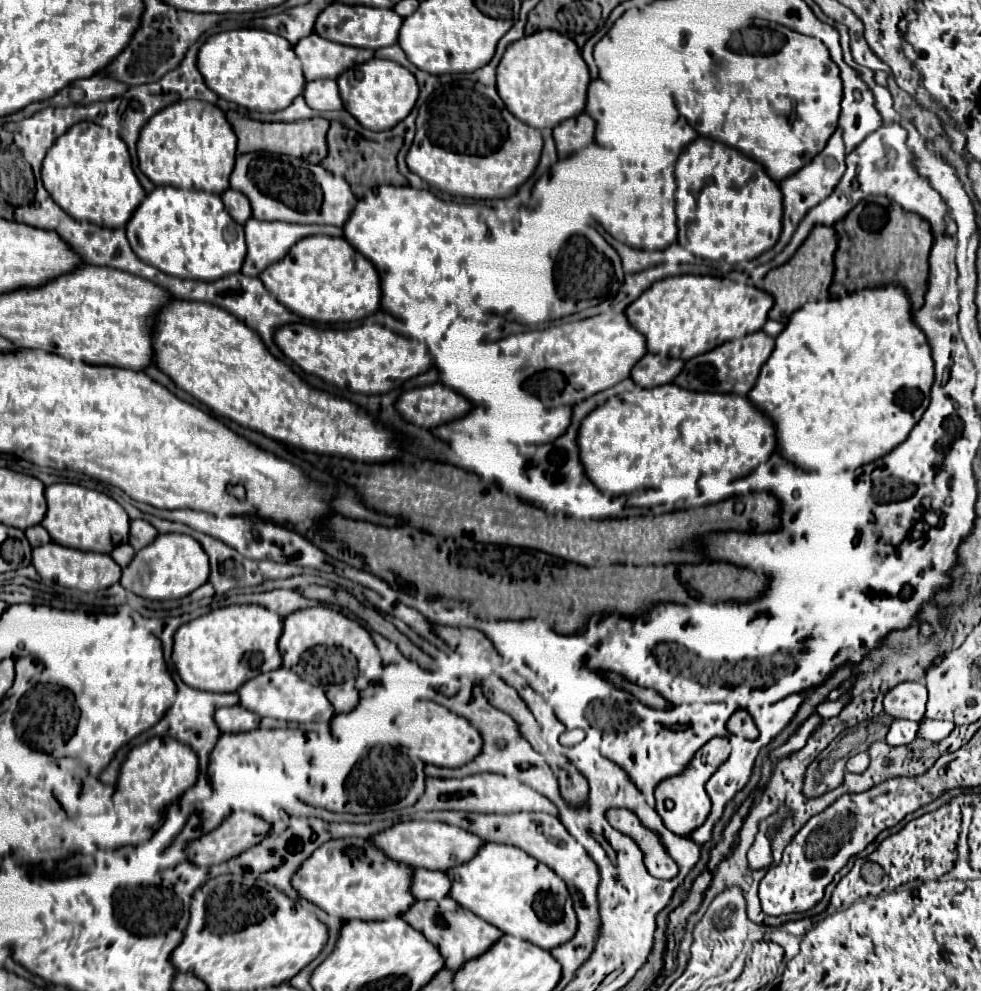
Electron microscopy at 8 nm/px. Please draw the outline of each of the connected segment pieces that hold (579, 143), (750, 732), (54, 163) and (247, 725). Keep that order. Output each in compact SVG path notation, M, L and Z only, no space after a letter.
M585 112L555 126L553 138L557 144L559 158L567 158L577 150L587 148L593 142L593 132L595 132L595 120Z
M737 710L737 712L735 712L735 722L737 722L737 732L739 732L741 736L745 736L747 740L755 740L755 738L759 736L759 732L757 732L757 728L755 728L755 722L753 722L753 718L749 716L747 710Z
M93 122L71 126L49 148L43 160L41 180L51 198L71 218L101 224L103 228L123 228L145 198L123 140Z
M227 706L215 712L215 722L221 732L243 732L259 726L259 716L247 712L243 706Z

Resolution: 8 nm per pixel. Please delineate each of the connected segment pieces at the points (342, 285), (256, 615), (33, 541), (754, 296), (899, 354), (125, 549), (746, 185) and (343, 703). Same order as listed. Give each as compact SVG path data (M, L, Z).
M307 236L283 256L265 268L259 278L285 308L313 322L353 322L379 310L379 276L375 266L363 258L345 238Z
M225 606L183 624L175 632L171 660L187 686L207 692L235 692L249 678L281 666L277 648L281 626L281 616L263 606Z
M31 526L31 528L27 528L25 530L25 536L27 536L27 540L29 540L29 544L33 546L33 548L37 548L37 546L43 546L43 544L47 544L47 542L51 542L51 538L49 538L49 534L47 534L47 530L43 528L43 526Z
M685 274L655 282L625 312L629 324L647 338L649 352L689 360L717 348L717 344L761 330L771 306L771 296L753 286L741 286L727 278Z
M899 284L893 286L881 286L881 288L873 288L873 290L859 290L835 300L825 300L825 302L811 302L805 304L803 308L799 308L797 312L793 312L791 320L787 322L785 330L775 338L775 348L769 356L769 360L763 364L757 384L751 388L751 392L747 394L747 398L759 408L763 410L763 414L773 422L775 426L775 436L777 436L777 450L779 454L791 462L797 468L803 470L855 470L863 464L869 464L877 458L883 458L885 454L889 454L893 448L897 448L913 430L913 426L919 422L919 418L923 416L923 412L929 406L929 390L933 384L933 358L931 358L931 350L927 344L925 334L913 324L911 318L911 308L909 308L909 300L903 292L903 288L899 288Z
M121 544L121 546L117 546L117 548L111 552L111 558L113 558L115 562L119 562L121 568L125 568L125 566L133 560L133 556L135 556L135 550L131 548L131 544Z
M697 138L679 155L675 166L675 210L679 226L679 244L691 254L709 260L727 260L731 264L753 260L763 252L771 250L781 234L781 190L779 186L763 172L763 166L755 160L749 160L739 150L729 148L717 140Z
M341 684L339 688L331 688L327 692L327 698L333 704L335 712L349 712L359 702L359 694L351 684Z

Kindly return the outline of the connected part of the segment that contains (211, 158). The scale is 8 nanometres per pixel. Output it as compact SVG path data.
M183 100L179 104L171 104L157 112L141 130L137 140L137 156L139 170L155 184L155 186L175 186L175 188L195 188L205 192L221 194L229 188L229 174L235 164L237 138L227 122L223 110L211 102L203 100Z

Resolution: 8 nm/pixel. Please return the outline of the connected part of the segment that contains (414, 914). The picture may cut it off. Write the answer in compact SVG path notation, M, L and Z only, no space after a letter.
M445 898L441 902L417 900L405 914L401 914L401 918L407 924L411 924L417 932L421 932L435 948L439 948L447 968L459 968L463 960L471 960L471 956L479 956L479 952L485 952L495 940L499 940L499 936L503 936L499 928L487 924L473 912L467 912L451 898Z

